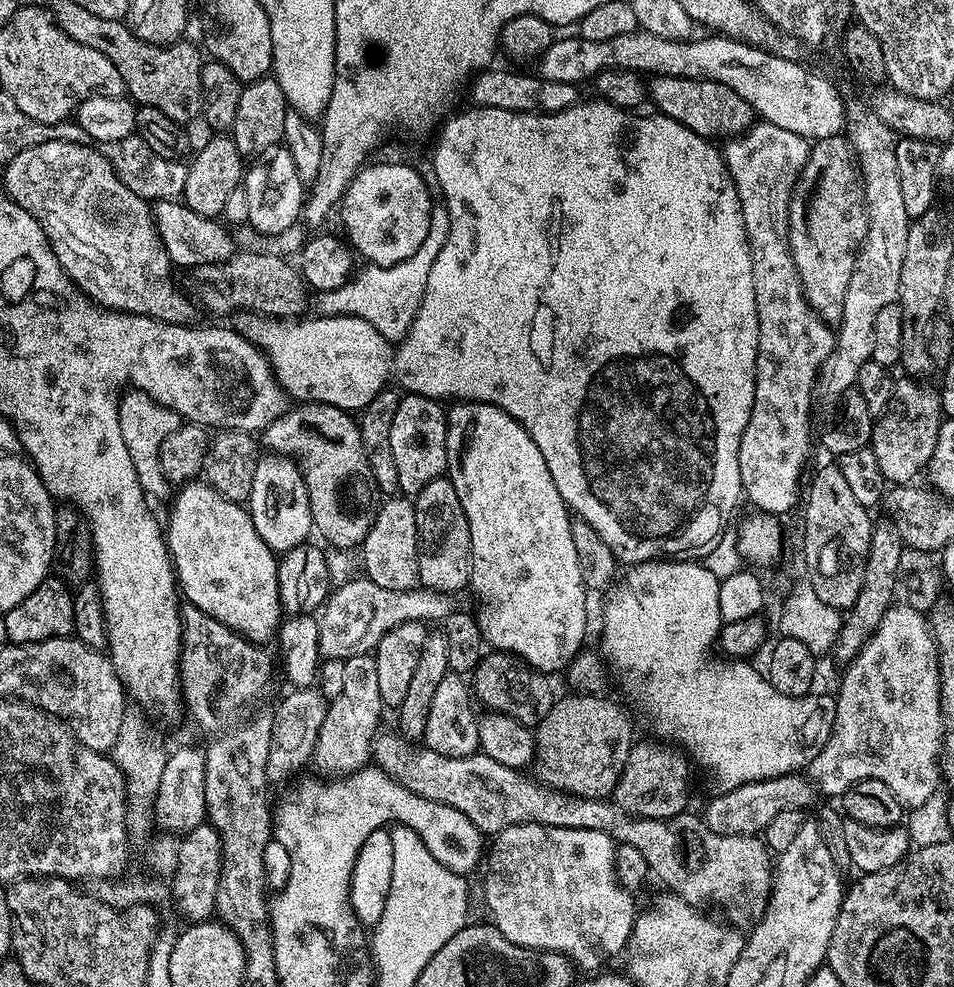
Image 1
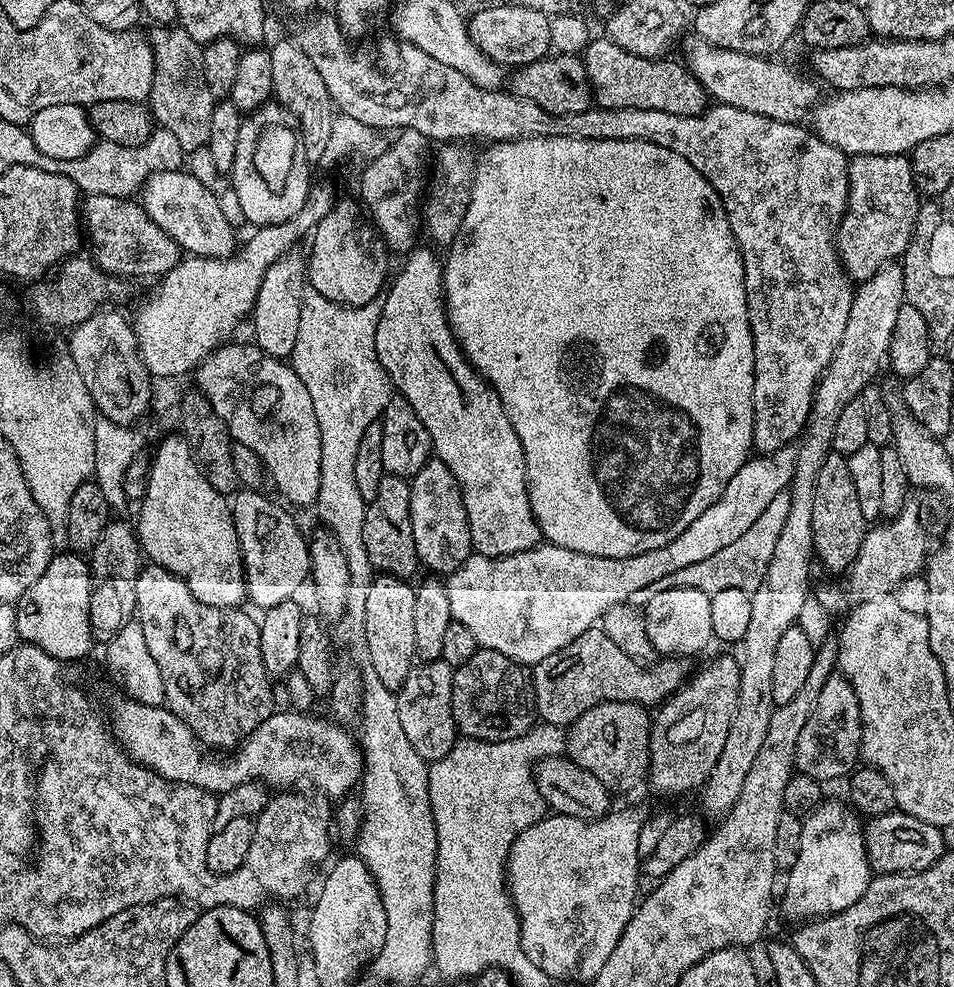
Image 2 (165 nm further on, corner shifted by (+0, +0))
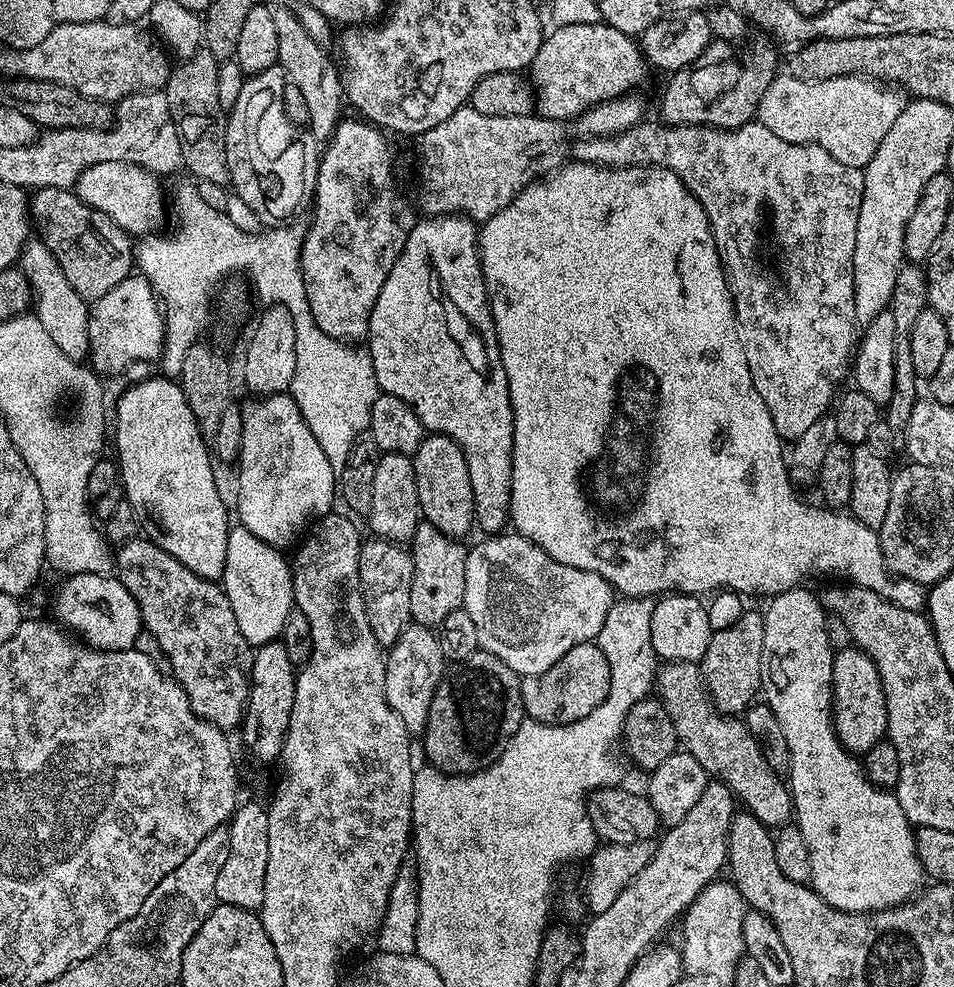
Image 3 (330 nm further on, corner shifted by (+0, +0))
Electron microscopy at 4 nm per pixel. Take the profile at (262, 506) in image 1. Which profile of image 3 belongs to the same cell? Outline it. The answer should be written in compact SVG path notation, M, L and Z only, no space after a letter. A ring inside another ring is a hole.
M243 526L229 527L222 587L226 598L230 598L230 606L234 606L234 618L238 618L238 630L242 630L246 642L250 645L259 646L279 641L284 631L286 618L294 607L292 569L286 556L284 560L284 555L281 549L267 544L265 540L258 538Z

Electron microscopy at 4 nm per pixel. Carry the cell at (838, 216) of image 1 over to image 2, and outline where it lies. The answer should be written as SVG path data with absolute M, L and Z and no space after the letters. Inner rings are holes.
M866 154L849 159L848 207L835 231L836 253L849 280L866 281L882 266L903 257L912 240L921 203L922 196L907 155Z

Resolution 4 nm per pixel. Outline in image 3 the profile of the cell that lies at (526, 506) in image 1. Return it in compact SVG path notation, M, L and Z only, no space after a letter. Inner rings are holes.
M453 214L450 216L429 216L417 219L406 238L406 246L402 246L402 254L398 254L398 262L394 262L394 270L382 282L382 294L378 294L378 302L374 302L374 310L368 319L368 334L366 347L374 362L374 374L378 378L381 393L389 392L402 402L406 402L418 414L422 426L438 436L448 436L462 450L466 458L466 466L470 470L470 486L474 490L474 510L476 524L484 534L496 534L509 523L510 505L512 503L512 439L514 438L514 414L510 402L510 390L506 382L506 370L502 366L500 347L496 337L496 327L492 317L492 308L488 304L488 291L484 285L484 275L480 265L480 246L478 243L478 228L466 216Z

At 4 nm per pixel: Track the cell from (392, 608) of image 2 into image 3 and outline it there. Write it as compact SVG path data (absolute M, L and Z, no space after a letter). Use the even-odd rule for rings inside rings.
M365 539L360 545L358 578L366 606L366 618L370 618L370 630L374 630L374 638L378 638L380 647L387 650L394 642L398 642L402 630L412 620L410 582L414 578L414 562L411 551L404 544L395 544L393 540Z

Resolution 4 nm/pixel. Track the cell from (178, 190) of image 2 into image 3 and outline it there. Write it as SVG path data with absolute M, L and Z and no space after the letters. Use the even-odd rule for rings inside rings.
M115 160L114 162L98 162L89 164L84 173L78 177L74 185L74 191L82 202L86 202L91 208L97 208L133 238L143 238L155 233L164 224L164 204L166 208L166 196L160 189L161 177L157 173L148 171L140 164L131 164L129 160Z

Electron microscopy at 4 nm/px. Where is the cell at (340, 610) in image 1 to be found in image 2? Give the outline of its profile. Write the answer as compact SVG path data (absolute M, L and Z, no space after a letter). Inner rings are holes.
M789 446L753 455L738 470L738 474L734 474L734 478L726 482L720 497L702 514L698 514L698 518L694 518L694 522L690 522L690 526L682 530L678 538L666 542L666 546L658 546L658 550L646 550L646 554L641 556L598 558L547 542L530 550L522 550L513 556L473 554L446 580L452 619L455 623L466 626L470 634L474 634L480 648L489 648L498 654L506 654L506 658L519 664L534 666L542 662L542 658L550 658L550 654L561 652L563 648L570 646L570 642L574 642L574 638L578 638L586 630L597 627L603 621L606 610L631 601L634 590L642 590L676 570L703 562L730 542L737 541L761 517L766 506L778 494L789 491L795 469L795 447Z

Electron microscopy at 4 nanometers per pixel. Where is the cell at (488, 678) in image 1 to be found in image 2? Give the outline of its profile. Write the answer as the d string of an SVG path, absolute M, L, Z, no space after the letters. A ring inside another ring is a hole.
M480 648L452 674L452 709L456 731L469 740L513 740L537 723L532 677L525 665L489 648Z

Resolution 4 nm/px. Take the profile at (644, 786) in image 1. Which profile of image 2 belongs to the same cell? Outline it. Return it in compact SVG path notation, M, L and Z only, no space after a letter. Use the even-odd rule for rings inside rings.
M735 655L716 656L691 680L659 705L651 717L646 780L664 796L695 793L710 778L710 770L726 746L726 734L730 734L730 718L734 718L738 702L740 661Z

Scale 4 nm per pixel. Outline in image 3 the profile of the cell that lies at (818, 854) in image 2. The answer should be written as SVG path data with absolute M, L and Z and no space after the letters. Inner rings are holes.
M797 586L789 592L781 592L779 596L771 597L769 608L764 612L764 633L762 634L762 670L760 671L760 687L763 699L774 710L774 718L782 726L782 734L786 737L786 746L790 746L790 770L786 777L790 785L792 803L794 805L794 823L802 830L802 838L806 838L806 846L810 846L810 887L830 906L843 912L880 912L883 908L897 908L900 904L909 903L921 891L926 880L924 867L916 857L916 833L914 825L906 818L902 806L898 802L895 791L877 788L866 778L861 761L845 748L843 742L836 737L836 726L832 719L832 658L834 649L826 638L828 616L817 593L807 592L807 587Z

